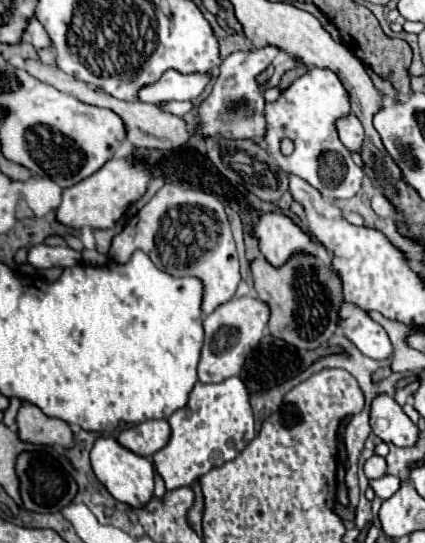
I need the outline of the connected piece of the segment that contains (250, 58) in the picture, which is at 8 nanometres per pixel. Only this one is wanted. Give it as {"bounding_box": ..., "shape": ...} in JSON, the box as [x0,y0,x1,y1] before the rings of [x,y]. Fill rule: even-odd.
{"bounding_box":[197,46,279,144],"shape":[[[265,46],[261,50],[249,52],[235,52],[225,58],[223,68],[219,68],[217,82],[207,100],[203,100],[197,108],[199,118],[199,134],[213,140],[253,140],[263,144],[265,138],[265,98],[255,80],[279,54],[275,46]],[[223,98],[225,98],[225,112],[223,112]]]}

